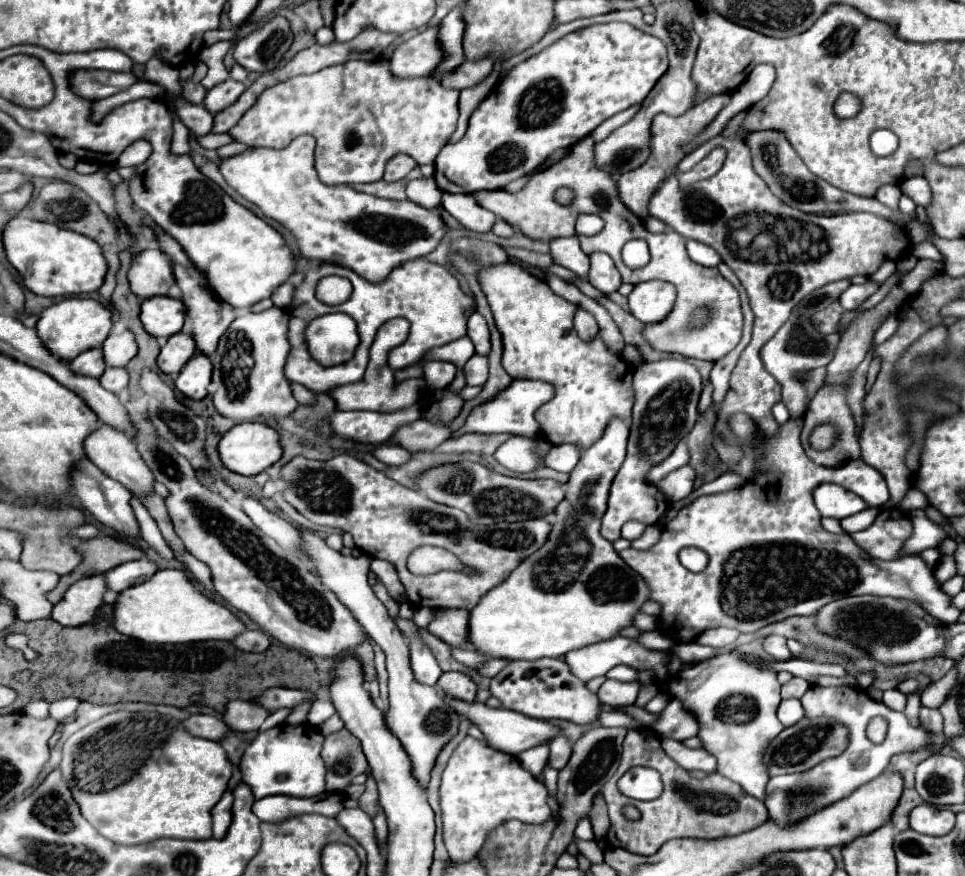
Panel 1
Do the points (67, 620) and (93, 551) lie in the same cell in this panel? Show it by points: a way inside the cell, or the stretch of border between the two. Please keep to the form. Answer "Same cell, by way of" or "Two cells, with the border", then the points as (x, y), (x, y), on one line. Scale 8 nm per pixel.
Two cells, with the border (53, 605), (63, 600), (68, 588), (71, 588), (81, 578), (104, 575)

